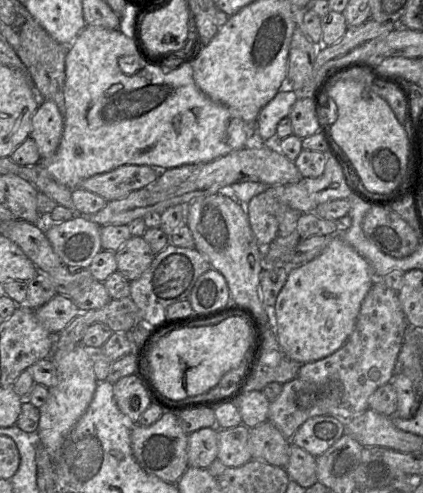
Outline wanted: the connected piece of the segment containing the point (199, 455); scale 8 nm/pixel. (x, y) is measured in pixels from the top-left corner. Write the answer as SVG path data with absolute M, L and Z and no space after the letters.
M202 428L188 435L189 467L208 468L218 456L218 428Z

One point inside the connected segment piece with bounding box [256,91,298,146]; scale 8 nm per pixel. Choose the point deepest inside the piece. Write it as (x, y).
(279, 107)

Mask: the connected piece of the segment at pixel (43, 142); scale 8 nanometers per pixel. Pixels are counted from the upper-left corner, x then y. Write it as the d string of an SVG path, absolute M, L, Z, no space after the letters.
M40 100L32 116L30 138L38 147L40 157L52 156L59 147L63 134L63 117L55 102Z

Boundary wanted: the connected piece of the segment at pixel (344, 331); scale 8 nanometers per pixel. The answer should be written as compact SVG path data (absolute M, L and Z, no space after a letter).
M339 234L330 236L330 243L319 256L290 269L274 306L277 339L286 355L305 364L323 359L339 350L352 334L362 301L374 282L375 275L367 261Z

